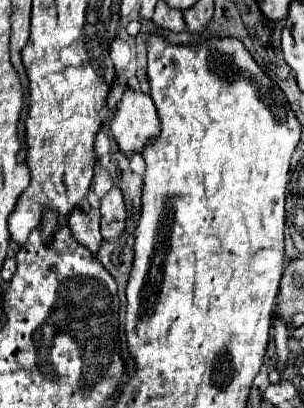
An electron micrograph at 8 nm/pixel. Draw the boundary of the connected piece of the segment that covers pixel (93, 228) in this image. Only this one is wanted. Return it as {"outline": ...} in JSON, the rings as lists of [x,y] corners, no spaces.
{"outline":[[[90,191],[88,201],[92,205],[90,213],[82,213],[80,209],[74,209],[74,213],[68,219],[68,227],[70,227],[72,235],[74,235],[74,239],[80,245],[88,247],[92,255],[96,255],[96,251],[98,251],[98,247],[102,243],[102,235],[100,235],[100,211],[98,211],[100,197],[94,191]]]}

